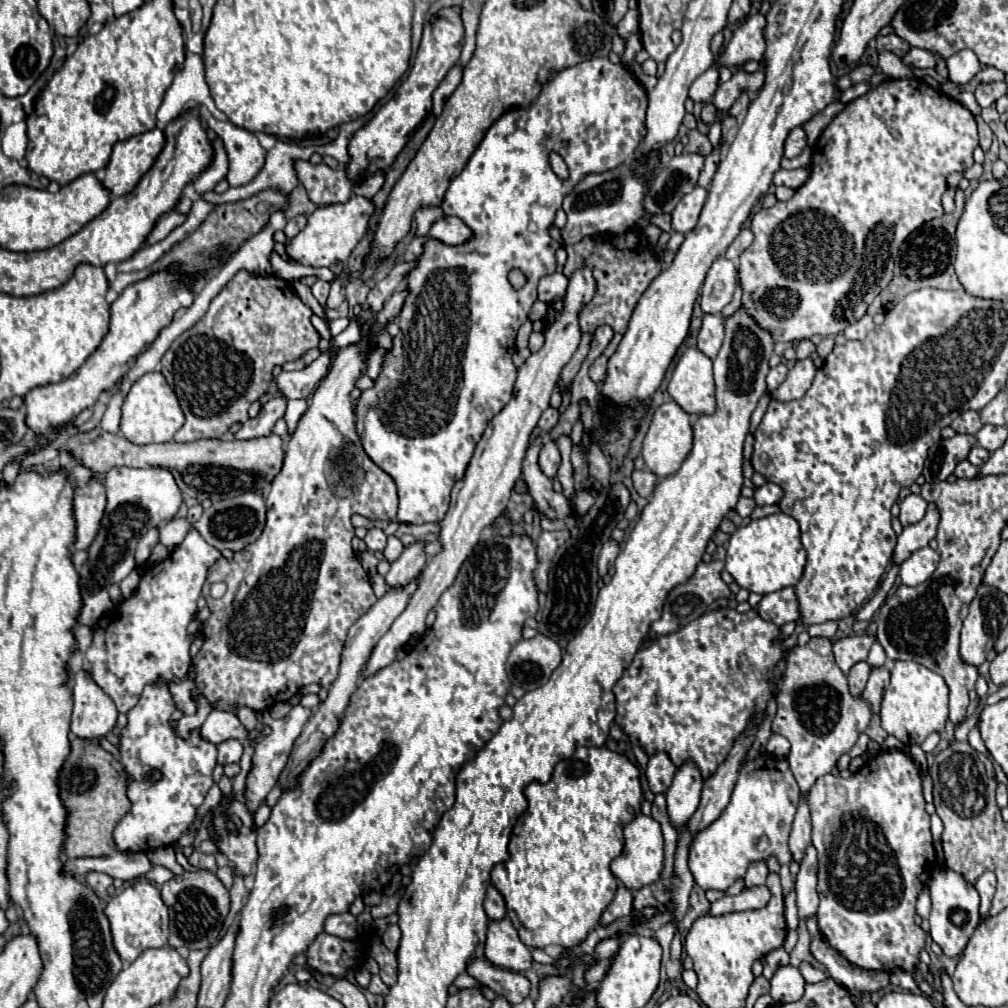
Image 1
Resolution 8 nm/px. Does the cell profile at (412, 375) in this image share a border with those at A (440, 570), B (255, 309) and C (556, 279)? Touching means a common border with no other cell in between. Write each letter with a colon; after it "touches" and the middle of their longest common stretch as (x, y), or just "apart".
A: touches (476, 444)
B: apart
C: touches (537, 283)

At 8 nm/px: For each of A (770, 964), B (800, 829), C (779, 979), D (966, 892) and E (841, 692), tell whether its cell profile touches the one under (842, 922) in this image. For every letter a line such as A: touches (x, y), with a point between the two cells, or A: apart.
A: apart
B: touches (810, 818)
C: apart
D: touches (931, 874)
E: touches (815, 781)

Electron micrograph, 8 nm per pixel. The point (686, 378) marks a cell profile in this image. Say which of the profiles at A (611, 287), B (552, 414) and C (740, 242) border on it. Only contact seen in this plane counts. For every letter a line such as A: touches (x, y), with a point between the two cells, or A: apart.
A: apart
B: apart
C: apart

